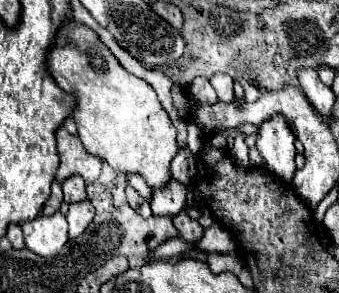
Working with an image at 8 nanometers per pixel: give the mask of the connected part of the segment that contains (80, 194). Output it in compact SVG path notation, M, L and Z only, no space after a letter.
M72 175L62 183L64 189L64 201L66 203L76 203L86 199L86 183L80 175Z

